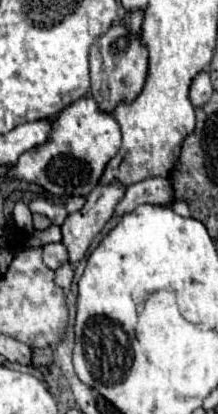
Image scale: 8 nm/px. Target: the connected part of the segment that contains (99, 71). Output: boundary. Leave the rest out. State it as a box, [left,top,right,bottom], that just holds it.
[89,25,147,113]

